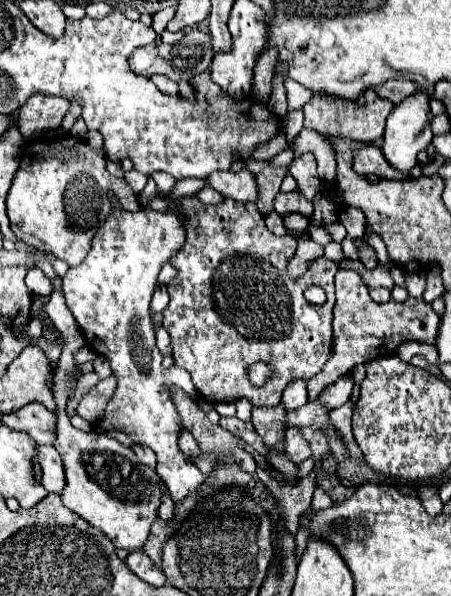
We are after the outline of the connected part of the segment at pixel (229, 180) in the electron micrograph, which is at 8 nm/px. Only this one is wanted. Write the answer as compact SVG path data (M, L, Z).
M243 168L239 172L215 171L207 178L207 186L215 188L227 198L237 202L255 202L257 200L257 182L255 176Z

